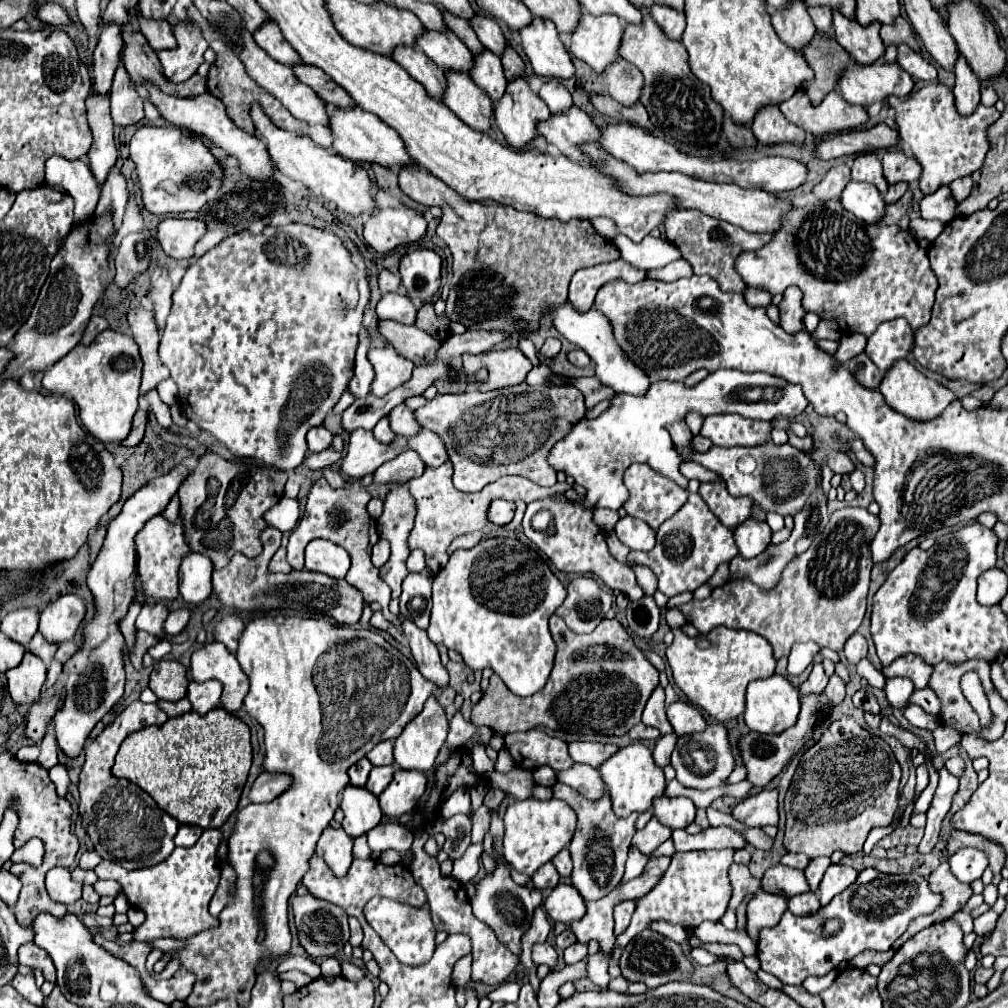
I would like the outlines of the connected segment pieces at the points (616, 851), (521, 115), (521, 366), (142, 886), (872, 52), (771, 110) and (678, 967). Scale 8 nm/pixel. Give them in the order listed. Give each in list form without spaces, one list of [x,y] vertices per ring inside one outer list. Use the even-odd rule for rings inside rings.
[[[555,783],[551,789],[553,789],[555,799],[565,801],[577,813],[575,835],[573,835],[573,839],[569,843],[569,853],[571,853],[571,859],[573,859],[571,883],[579,889],[579,893],[587,901],[601,899],[623,879],[631,839],[633,839],[633,835],[637,831],[635,829],[637,813],[631,813],[625,819],[617,817],[613,813],[613,809],[611,809],[611,801],[609,801],[607,793],[603,793],[601,799],[591,801],[591,799],[579,795],[579,791],[575,791],[575,789],[571,789],[571,787],[563,785],[563,783]]]
[[[515,79],[507,85],[505,95],[495,103],[495,123],[509,141],[509,147],[513,149],[527,149],[529,143],[537,137],[537,125],[541,121],[547,121],[551,117],[551,111],[545,107],[539,95],[535,95],[525,79]]]
[[[501,349],[501,351],[481,353],[481,355],[463,355],[465,375],[473,375],[481,367],[487,369],[488,379],[480,385],[480,391],[487,392],[523,383],[533,365],[519,349]]]
[[[205,829],[193,847],[175,847],[171,859],[165,859],[157,867],[127,871],[111,861],[101,861],[95,867],[99,879],[117,881],[129,903],[147,913],[145,923],[132,932],[135,941],[151,941],[157,937],[183,939],[217,925],[217,919],[209,915],[207,907],[219,883],[219,867],[215,857],[219,839],[221,833],[217,829]]]
[[[833,11],[833,29],[837,43],[859,63],[871,65],[883,57],[885,45],[879,37],[879,23],[861,27],[857,21],[843,17],[839,11]]]
[[[767,107],[755,115],[755,121],[751,125],[755,137],[763,145],[781,145],[781,143],[795,143],[803,145],[805,131],[791,125],[779,107]]]
[[[651,929],[641,931],[637,937],[633,937],[627,943],[627,947],[621,953],[619,967],[621,967],[621,975],[629,983],[639,981],[639,983],[645,983],[649,989],[671,983],[671,981],[685,981],[685,979],[689,979],[689,975],[693,971],[689,957],[683,953],[683,947]]]

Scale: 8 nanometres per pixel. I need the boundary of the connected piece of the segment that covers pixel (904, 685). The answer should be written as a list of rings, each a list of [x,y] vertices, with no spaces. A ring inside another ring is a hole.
[[[887,679],[885,693],[887,693],[887,701],[893,709],[905,711],[909,707],[909,699],[911,699],[911,693],[913,693],[913,683],[909,679]]]

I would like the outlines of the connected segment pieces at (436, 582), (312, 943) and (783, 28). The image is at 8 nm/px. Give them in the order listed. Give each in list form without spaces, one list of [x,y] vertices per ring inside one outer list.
[[[489,537],[473,549],[459,549],[433,579],[429,639],[461,653],[473,671],[493,669],[519,697],[543,689],[557,645],[547,629],[549,617],[565,601],[563,583],[529,545],[511,537]]]
[[[311,893],[305,895],[295,895],[291,901],[293,913],[295,913],[295,927],[299,933],[299,943],[303,949],[309,953],[309,957],[333,957],[337,955],[343,945],[349,941],[349,925],[347,925],[347,915],[341,907],[331,905]]]
[[[801,1],[793,3],[787,11],[775,11],[771,23],[779,39],[797,53],[803,53],[803,47],[807,47],[817,31],[807,13],[807,5]]]

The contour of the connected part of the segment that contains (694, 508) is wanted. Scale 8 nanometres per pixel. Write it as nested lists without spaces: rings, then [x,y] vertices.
[[[693,493],[673,517],[661,523],[657,529],[657,545],[647,553],[631,551],[627,561],[647,565],[657,577],[657,589],[667,597],[673,597],[683,591],[695,591],[715,573],[721,563],[729,563],[735,555],[737,547],[733,541],[733,531],[719,523],[707,503]]]

